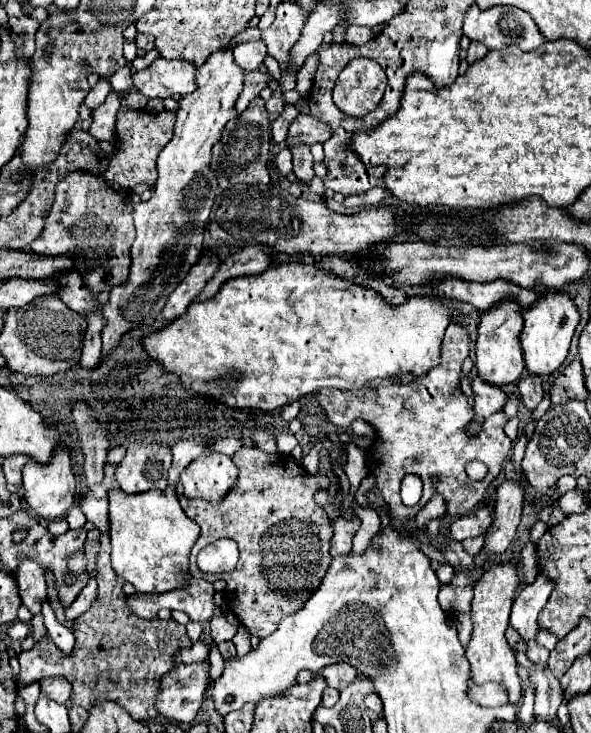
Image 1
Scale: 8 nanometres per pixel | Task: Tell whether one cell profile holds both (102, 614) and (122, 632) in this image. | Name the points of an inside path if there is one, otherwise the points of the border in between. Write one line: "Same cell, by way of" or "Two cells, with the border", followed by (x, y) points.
Same cell, by way of (111, 627), (122, 630)

